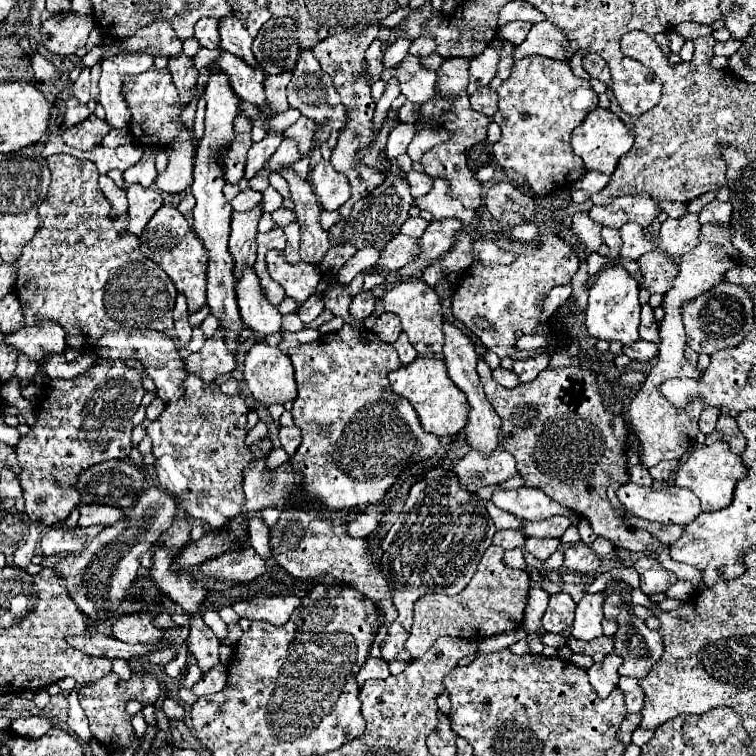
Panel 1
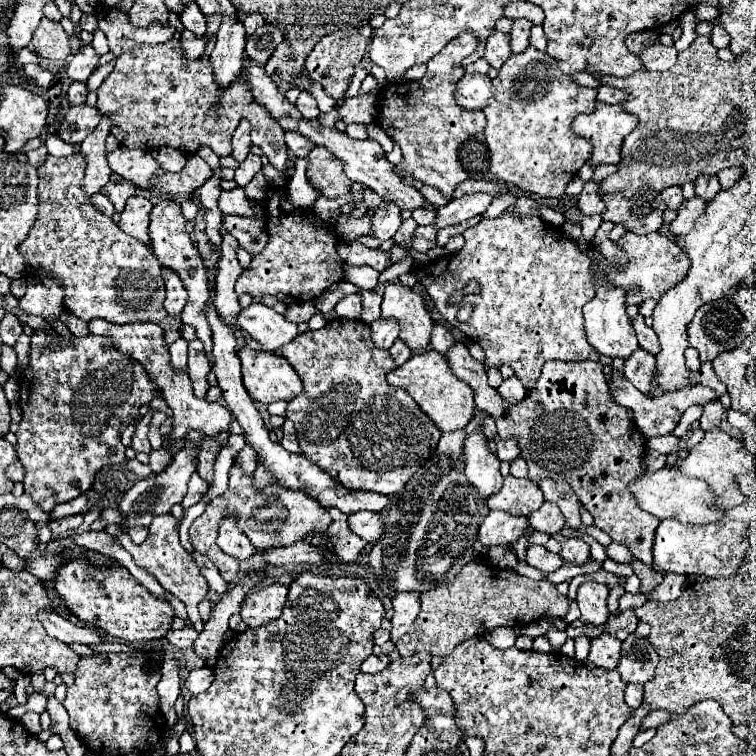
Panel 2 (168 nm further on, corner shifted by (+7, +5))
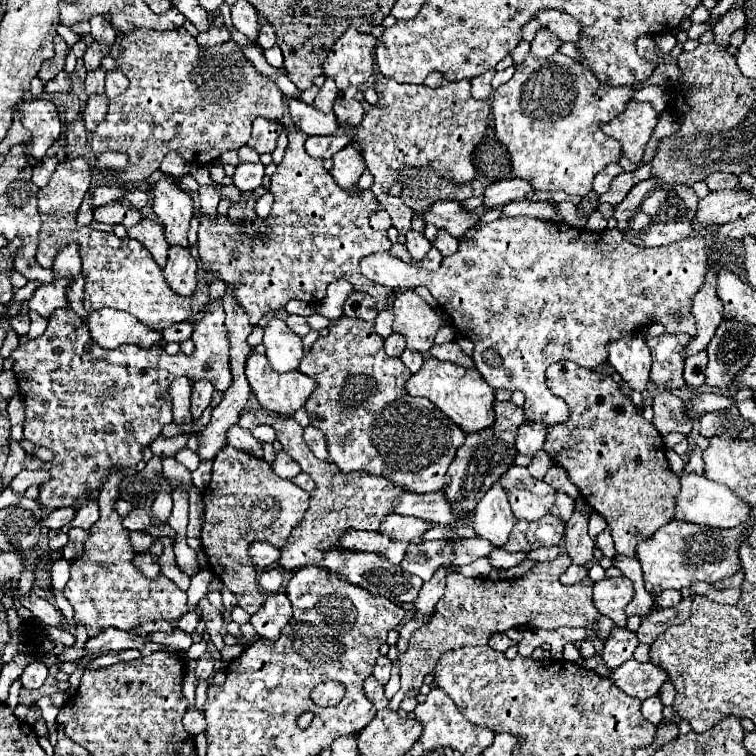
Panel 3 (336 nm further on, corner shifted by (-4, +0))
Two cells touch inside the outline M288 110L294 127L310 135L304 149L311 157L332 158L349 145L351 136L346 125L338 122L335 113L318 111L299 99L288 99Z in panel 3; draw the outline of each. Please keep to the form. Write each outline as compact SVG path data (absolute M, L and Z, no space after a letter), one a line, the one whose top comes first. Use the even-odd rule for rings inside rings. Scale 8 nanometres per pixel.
M288 99L288 110L294 127L310 136L331 135L336 132L338 120L335 113L318 111L299 99Z
M338 122L336 132L331 135L310 136L304 145L304 149L311 157L319 159L332 158L338 151L349 145L351 136L346 130L346 125Z

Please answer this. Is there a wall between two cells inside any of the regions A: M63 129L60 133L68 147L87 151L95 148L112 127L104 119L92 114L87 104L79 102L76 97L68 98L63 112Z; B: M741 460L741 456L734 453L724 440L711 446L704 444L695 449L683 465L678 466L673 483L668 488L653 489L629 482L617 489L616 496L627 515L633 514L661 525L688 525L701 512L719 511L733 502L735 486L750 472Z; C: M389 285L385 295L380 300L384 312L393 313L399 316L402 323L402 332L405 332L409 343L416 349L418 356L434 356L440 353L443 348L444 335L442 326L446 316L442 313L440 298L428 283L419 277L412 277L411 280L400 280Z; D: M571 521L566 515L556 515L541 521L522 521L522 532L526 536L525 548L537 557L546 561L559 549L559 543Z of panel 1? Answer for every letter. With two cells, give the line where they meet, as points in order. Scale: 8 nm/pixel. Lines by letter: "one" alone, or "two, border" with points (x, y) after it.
A: two, border (92, 114), (72, 126), (63, 127)
B: two, border (673, 484), (688, 488), (698, 499), (702, 511)
C: one
D: two, border (526, 538), (528, 536), (558, 538)

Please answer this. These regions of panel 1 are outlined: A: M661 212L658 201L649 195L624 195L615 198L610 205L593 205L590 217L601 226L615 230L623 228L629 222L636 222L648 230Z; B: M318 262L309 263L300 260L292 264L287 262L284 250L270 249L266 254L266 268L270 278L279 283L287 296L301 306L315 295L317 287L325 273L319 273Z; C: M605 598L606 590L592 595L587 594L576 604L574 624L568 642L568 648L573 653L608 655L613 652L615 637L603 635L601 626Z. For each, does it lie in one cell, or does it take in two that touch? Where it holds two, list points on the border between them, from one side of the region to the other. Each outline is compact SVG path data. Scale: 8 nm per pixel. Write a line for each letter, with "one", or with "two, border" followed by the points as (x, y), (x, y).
A: one
B: one
C: two, border (602, 635), (588, 641), (571, 637)

